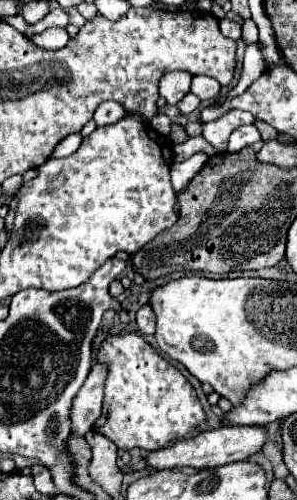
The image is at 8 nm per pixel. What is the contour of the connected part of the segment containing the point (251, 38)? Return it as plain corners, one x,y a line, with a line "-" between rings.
251,18
243,22
243,42
245,44
257,42
257,26
255,26
255,22

